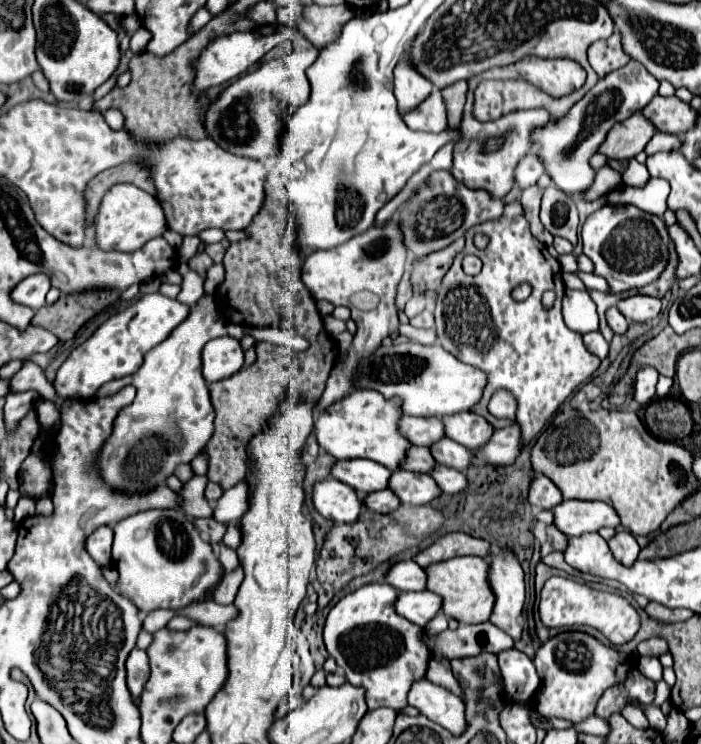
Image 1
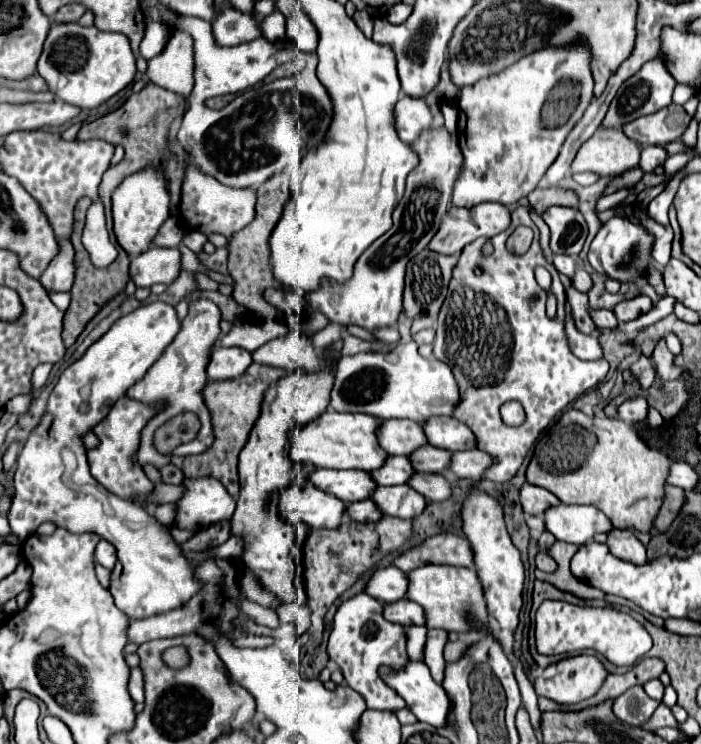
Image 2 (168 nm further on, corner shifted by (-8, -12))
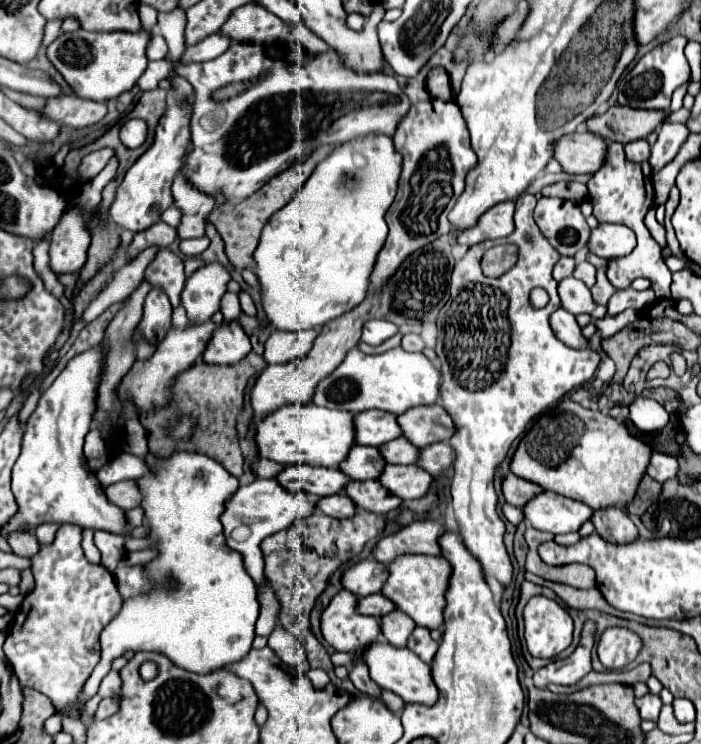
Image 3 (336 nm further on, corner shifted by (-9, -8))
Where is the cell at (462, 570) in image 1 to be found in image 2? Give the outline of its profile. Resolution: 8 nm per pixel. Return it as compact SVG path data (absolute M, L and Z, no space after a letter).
M424 566L408 572L406 598L420 604L426 616L426 628L442 628L446 632L466 632L466 614L474 614L480 626L488 626L486 602L482 598L482 586L474 570L456 566Z

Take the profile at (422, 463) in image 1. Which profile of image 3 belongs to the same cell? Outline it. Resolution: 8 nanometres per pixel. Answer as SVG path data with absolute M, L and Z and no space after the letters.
M355 446L351 450L351 456L339 468L343 468L343 472L347 472L347 476L351 476L353 480L375 480L381 476L385 466L387 462L381 456L379 448Z

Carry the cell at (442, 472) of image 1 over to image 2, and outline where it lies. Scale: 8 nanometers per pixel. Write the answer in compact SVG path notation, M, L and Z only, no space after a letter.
M414 472L414 476L406 484L422 494L426 502L442 502L450 498L450 482L444 478L444 474Z

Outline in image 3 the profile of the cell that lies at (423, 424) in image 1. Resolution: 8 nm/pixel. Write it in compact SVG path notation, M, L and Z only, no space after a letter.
M367 410L355 416L355 438L359 444L367 444L367 446L383 446L395 438L399 438L403 434L401 426L397 424L397 414L393 412L385 412L385 410Z

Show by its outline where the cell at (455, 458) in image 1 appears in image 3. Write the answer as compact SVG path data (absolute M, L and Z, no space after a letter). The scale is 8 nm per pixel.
M399 438L393 444L385 444L383 448L379 448L383 452L383 458L389 464L417 464L419 460L419 448L413 446L407 438Z

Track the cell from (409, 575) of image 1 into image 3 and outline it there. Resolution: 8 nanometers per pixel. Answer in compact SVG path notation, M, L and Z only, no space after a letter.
M373 558L361 560L353 568L349 568L343 574L343 586L357 594L357 596L369 596L369 594L379 594L389 578L389 568Z

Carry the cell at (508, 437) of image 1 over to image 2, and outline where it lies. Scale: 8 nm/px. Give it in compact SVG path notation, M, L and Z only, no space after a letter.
M468 448L466 452L452 452L450 458L450 472L458 478L478 480L484 470L492 464L492 458L478 448Z

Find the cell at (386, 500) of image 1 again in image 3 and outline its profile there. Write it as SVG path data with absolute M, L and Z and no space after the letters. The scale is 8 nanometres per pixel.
M339 494L339 496L327 496L319 500L317 510L325 512L327 516L335 516L335 518L351 518L355 516L357 506L347 494Z

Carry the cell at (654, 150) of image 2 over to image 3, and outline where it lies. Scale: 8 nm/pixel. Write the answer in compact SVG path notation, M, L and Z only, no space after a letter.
M635 140L631 144L625 144L625 152L631 162L647 162L651 156L651 146L647 140Z

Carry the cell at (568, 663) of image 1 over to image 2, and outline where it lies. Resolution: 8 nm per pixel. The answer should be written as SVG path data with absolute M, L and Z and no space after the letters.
M574 656L560 660L536 678L538 696L548 696L560 704L576 704L596 694L608 672L594 656Z

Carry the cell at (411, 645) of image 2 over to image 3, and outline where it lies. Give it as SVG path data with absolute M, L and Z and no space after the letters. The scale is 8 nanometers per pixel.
M391 612L387 616L381 616L381 628L383 638L393 646L407 646L407 640L415 628L415 622L403 614L403 612Z

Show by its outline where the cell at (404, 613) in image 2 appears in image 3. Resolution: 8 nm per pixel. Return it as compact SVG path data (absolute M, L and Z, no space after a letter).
M371 594L365 598L359 598L359 612L367 614L367 616L385 616L389 612L395 612L397 606L383 594Z

